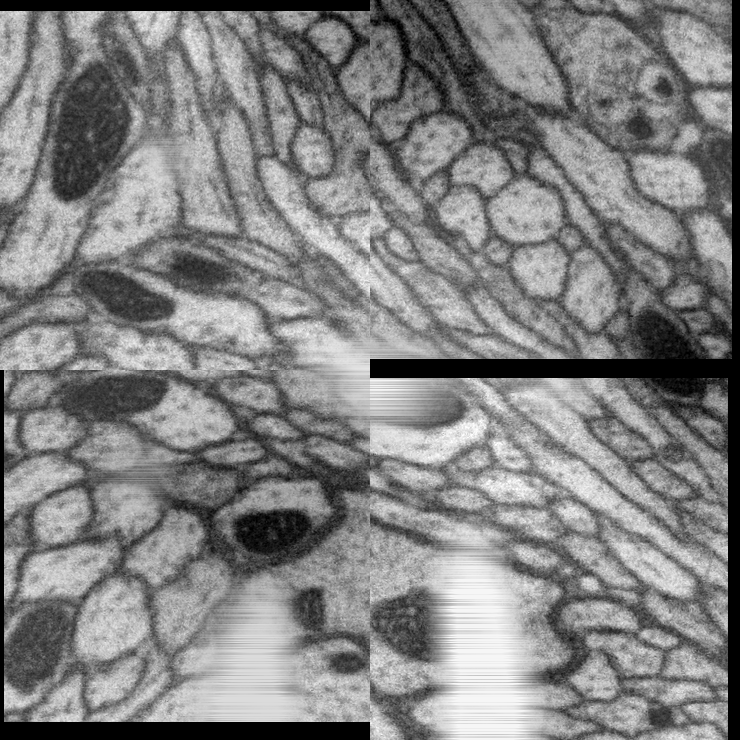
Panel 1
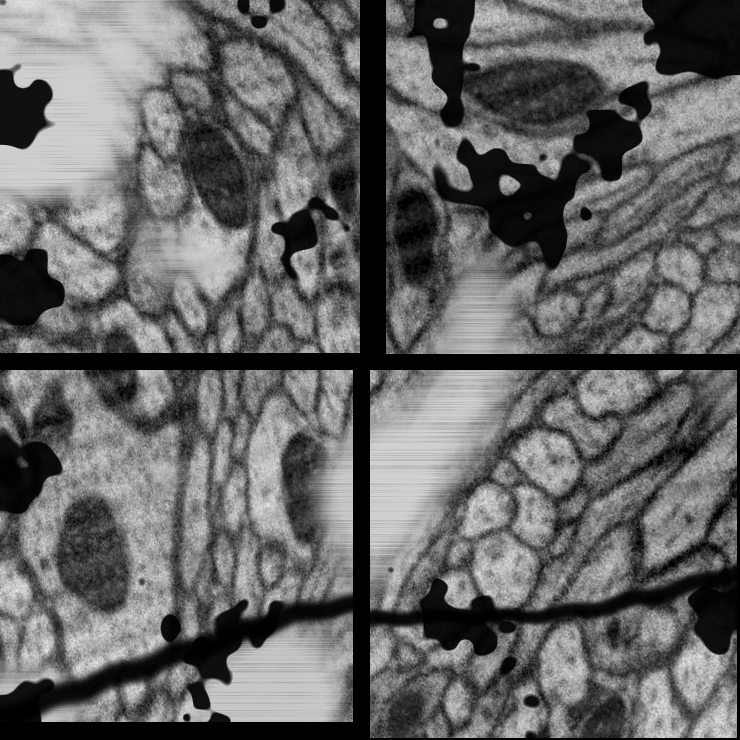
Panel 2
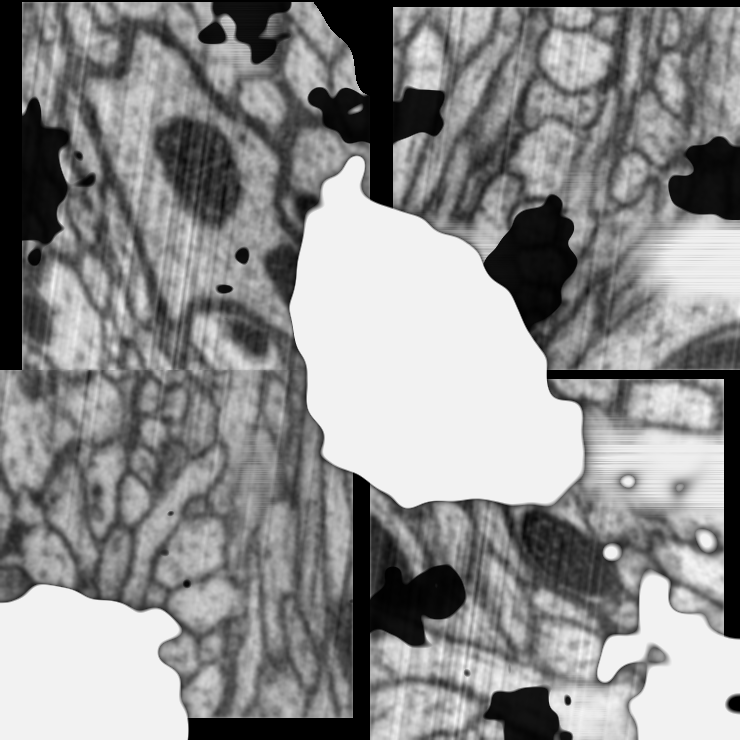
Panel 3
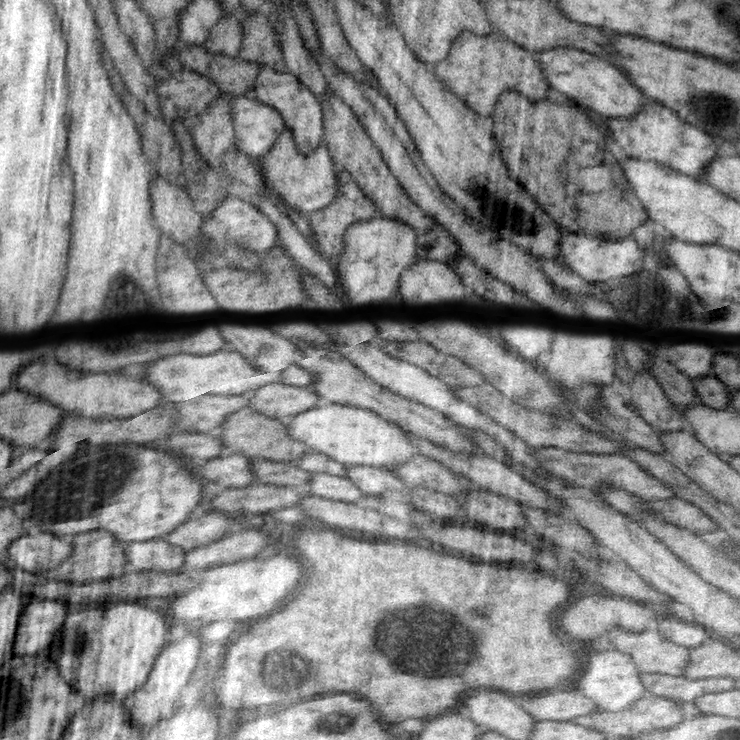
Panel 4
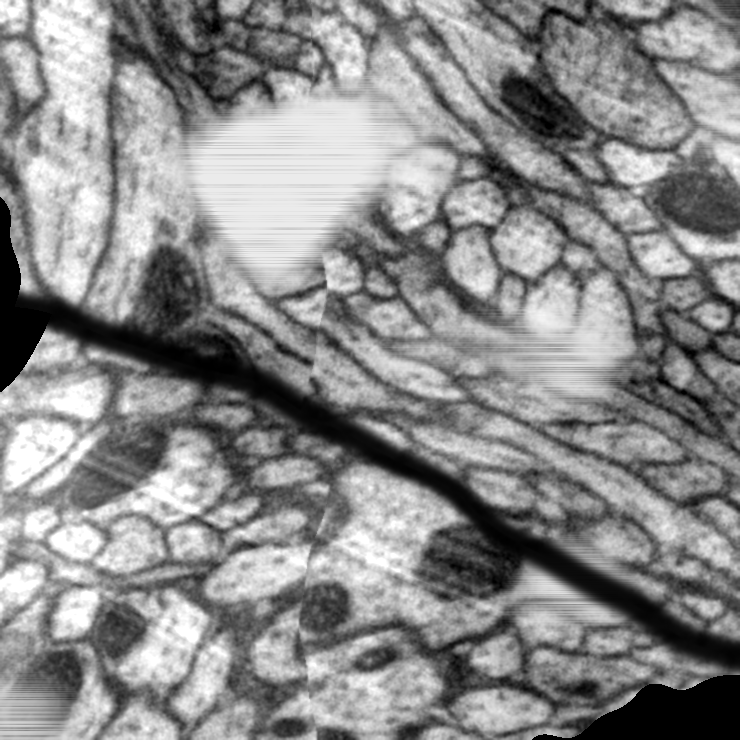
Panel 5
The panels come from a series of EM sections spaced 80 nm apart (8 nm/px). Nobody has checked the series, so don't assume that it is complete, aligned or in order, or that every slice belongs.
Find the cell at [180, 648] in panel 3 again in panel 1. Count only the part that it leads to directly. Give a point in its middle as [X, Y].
[526, 213]

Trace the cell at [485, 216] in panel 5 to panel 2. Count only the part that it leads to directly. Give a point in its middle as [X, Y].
[539, 519]

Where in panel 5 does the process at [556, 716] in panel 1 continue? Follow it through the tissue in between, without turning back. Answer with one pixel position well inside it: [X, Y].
[616, 641]

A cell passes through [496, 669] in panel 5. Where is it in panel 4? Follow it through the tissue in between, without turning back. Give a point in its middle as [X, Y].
[451, 736]

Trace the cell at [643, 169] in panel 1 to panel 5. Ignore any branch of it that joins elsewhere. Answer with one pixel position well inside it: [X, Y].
[628, 165]

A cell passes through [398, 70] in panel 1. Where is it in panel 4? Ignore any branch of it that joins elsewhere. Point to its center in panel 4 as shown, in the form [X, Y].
[304, 182]

